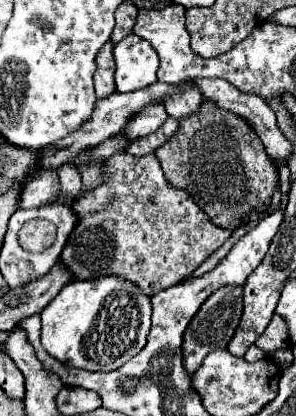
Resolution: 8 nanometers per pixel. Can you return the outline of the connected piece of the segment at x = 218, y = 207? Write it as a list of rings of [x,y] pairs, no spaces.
[[[206,99],[200,105],[200,111],[196,115],[188,115],[188,119],[180,119],[180,127],[176,135],[156,151],[156,157],[162,163],[164,175],[168,179],[168,185],[176,189],[184,189],[192,195],[194,203],[210,217],[210,221],[216,227],[234,231],[238,227],[238,221],[242,215],[246,215],[252,209],[260,209],[266,205],[264,199],[272,199],[278,183],[278,171],[270,163],[264,145],[260,143],[260,137],[252,129],[252,125],[246,119],[240,119],[240,115],[232,111],[220,111],[216,103],[208,103]]]

